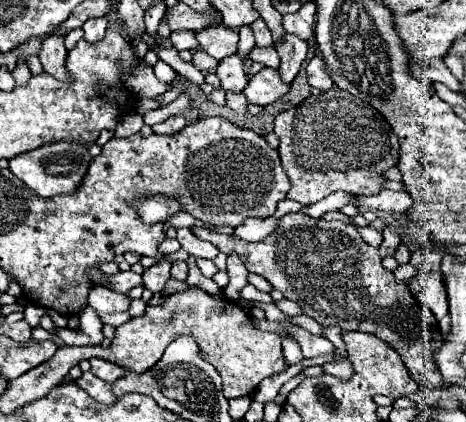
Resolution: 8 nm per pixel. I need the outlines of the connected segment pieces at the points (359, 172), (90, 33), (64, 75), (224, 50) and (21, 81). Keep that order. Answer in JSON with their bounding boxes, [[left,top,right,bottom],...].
[[274,87,400,205],[82,17,108,43],[38,35,68,81],[196,25,238,61],[12,61,30,85]]

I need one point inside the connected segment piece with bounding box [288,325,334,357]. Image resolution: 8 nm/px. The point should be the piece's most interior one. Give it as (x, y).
(312, 345)

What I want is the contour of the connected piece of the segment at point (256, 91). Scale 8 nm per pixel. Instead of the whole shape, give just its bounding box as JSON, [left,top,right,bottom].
[244,67,290,105]

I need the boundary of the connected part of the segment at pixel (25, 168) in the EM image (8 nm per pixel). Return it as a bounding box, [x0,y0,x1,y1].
[10,143,90,199]

